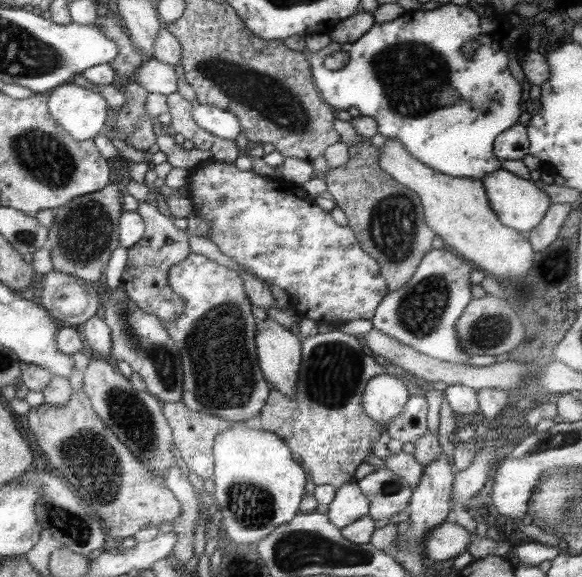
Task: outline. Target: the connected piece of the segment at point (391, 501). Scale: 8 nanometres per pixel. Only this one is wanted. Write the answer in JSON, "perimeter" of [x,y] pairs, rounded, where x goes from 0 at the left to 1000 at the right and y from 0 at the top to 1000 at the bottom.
{"perimeter":[[[648,813],[613,841],[634,865],[634,896],[641,903],[668,899],[682,886],[699,882],[699,868],[706,868],[703,858],[710,858],[703,837],[668,813]]]}

